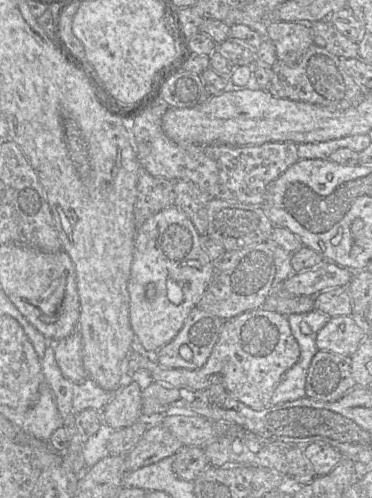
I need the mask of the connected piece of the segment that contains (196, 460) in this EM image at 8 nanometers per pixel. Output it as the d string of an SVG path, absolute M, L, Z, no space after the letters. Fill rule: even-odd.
M183 446L173 456L173 471L185 481L194 482L210 466L204 447Z

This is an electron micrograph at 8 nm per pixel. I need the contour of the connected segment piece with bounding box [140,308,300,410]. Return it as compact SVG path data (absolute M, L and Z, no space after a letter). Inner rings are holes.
M258 308L224 321L219 339L201 368L165 368L149 353L143 354L140 368L148 370L156 382L166 382L196 391L210 388L212 374L221 376L225 380L228 395L253 409L261 410L270 406L275 388L299 357L300 347L292 335L287 317L275 311Z

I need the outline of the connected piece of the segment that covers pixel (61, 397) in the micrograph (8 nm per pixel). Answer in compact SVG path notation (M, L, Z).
M53 344L46 348L40 363L44 379L53 392L57 410L64 421L69 415L77 415L86 409L101 412L116 393L103 389L89 377L75 384L65 378L56 363Z

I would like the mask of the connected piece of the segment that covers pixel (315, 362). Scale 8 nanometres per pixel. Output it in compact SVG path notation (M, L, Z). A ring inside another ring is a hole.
M330 351L316 352L307 373L305 387L307 397L333 402L355 386L350 357Z

